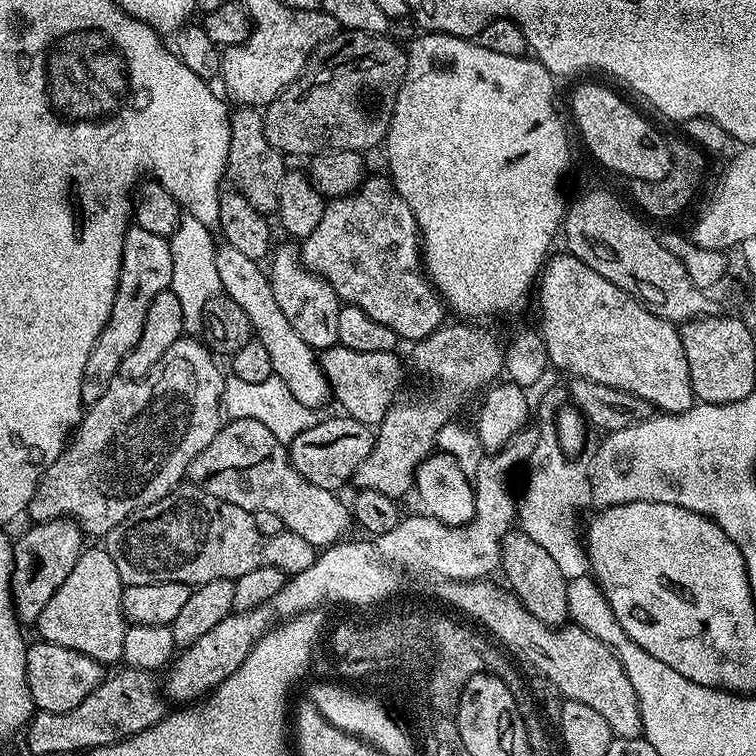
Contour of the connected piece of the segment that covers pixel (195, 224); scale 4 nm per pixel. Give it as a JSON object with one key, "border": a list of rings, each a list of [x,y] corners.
{"border":[[[184,214],[181,215],[178,230],[168,240],[174,262],[170,291],[178,294],[178,302],[182,302],[184,330],[188,334],[201,331],[204,322],[204,307],[210,302],[210,298],[214,298],[221,291],[218,267],[215,266],[218,240],[212,236],[215,236],[213,229],[202,226],[198,218]]]}

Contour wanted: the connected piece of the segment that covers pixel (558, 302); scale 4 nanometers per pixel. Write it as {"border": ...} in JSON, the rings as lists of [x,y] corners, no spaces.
{"border":[[[553,255],[538,280],[538,331],[544,337],[549,365],[568,372],[569,377],[581,376],[634,394],[664,414],[691,408],[690,366],[686,366],[679,327],[654,315],[647,304],[614,286],[610,278],[602,278],[598,270],[590,270],[578,257],[563,255]]]}

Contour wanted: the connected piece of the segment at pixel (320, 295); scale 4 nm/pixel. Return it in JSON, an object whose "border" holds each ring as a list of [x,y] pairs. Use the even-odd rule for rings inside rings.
{"border":[[[295,243],[275,245],[271,253],[272,281],[275,301],[283,316],[294,326],[294,331],[309,344],[312,349],[323,350],[334,348],[338,344],[338,314],[342,307],[342,301],[334,294],[330,282],[326,282],[318,274],[314,274],[304,265],[300,259],[300,250]]]}

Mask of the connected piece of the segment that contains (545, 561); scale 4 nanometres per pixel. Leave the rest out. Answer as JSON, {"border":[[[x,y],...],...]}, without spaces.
{"border":[[[509,530],[501,540],[501,562],[499,571],[508,579],[510,591],[538,621],[551,626],[560,626],[568,620],[566,590],[569,580],[562,576],[557,563],[528,538],[524,532]]]}

